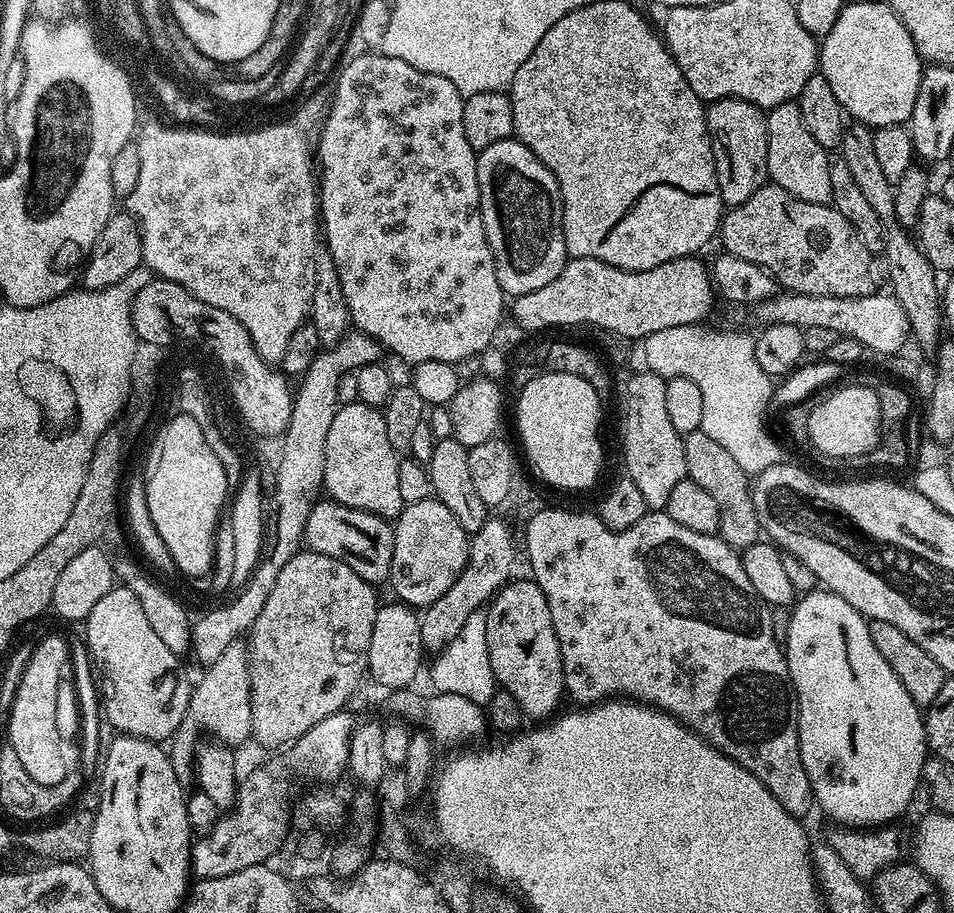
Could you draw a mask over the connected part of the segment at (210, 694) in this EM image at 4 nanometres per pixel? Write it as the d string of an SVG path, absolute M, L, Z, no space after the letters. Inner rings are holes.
M243 639L235 640L230 646L226 646L222 658L218 658L218 662L207 665L203 669L204 677L199 681L195 681L192 697L190 698L190 706L186 710L186 714L180 723L180 729L176 731L176 735L171 737L170 757L172 759L173 770L176 771L176 777L181 782L191 781L194 776L194 757L198 747L199 738L203 732L209 732L209 737L215 738L217 741L223 742L225 745L233 746L239 740L248 740L252 734L252 715L250 714L250 674L248 673L248 650Z

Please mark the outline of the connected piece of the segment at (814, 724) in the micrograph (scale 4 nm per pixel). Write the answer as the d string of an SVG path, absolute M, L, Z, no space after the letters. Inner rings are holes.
M827 590L807 593L803 598L795 601L791 614L789 634L786 637L786 655L790 678L798 702L798 746L802 754L802 766L806 766L806 778L810 778L815 803L830 819L836 820L832 822L845 828L871 830L891 825L911 806L912 799L916 796L916 787L919 789L922 784L924 761L930 756L922 709L914 702L914 698L910 698L910 694L906 694L906 686L902 686L902 682L898 682L898 674L894 674L894 670L890 670L886 658L882 658L882 654L878 654L878 646L874 646L874 638L870 638L868 620L861 612L854 610L854 606L850 606L841 596L836 596Z

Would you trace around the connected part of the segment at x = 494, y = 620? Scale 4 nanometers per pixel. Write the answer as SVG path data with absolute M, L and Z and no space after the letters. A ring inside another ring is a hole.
M513 579L492 596L486 608L486 650L490 654L490 666L494 670L497 685L514 696L514 702L525 717L533 716L533 721L540 722L551 717L561 707L560 696L565 695L562 654L554 634L550 606L546 606L546 594L542 594L535 580Z

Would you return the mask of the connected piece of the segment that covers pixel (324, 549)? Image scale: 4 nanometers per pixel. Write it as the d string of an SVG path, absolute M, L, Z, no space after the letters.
M331 498L317 499L306 518L303 543L307 551L326 554L326 558L336 558L346 562L358 578L367 584L380 586L392 575L392 555L394 554L393 525L382 516L372 516L337 504Z

